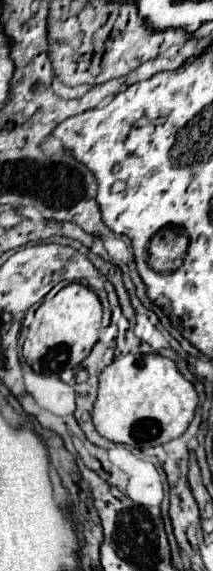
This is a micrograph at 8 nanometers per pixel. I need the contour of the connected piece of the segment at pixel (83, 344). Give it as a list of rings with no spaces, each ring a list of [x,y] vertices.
[[[70,283],[62,287],[50,301],[44,301],[36,311],[38,321],[34,327],[30,327],[22,355],[26,363],[36,373],[60,373],[66,367],[74,369],[82,363],[82,359],[88,357],[94,343],[98,341],[100,323],[102,323],[102,305],[98,295],[82,285],[82,283]]]

